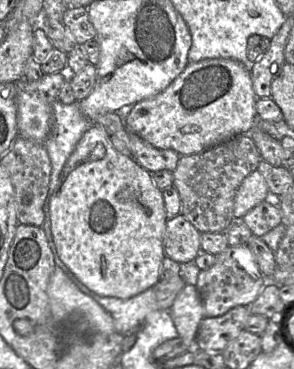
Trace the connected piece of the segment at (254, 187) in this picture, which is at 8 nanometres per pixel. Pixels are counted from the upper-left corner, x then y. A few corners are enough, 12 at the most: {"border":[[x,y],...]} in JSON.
{"border":[[258,170],[242,181],[236,192],[235,220],[272,198]]}

